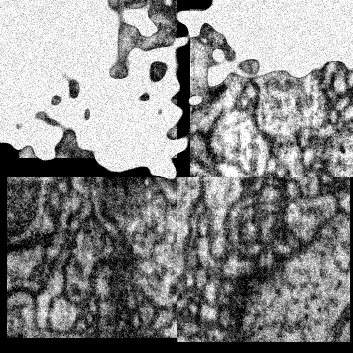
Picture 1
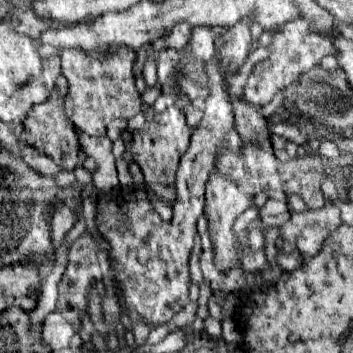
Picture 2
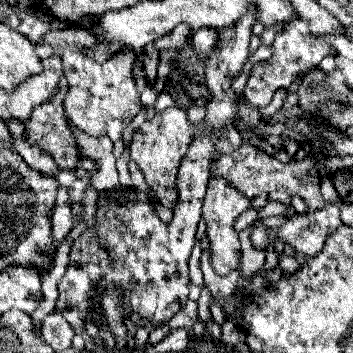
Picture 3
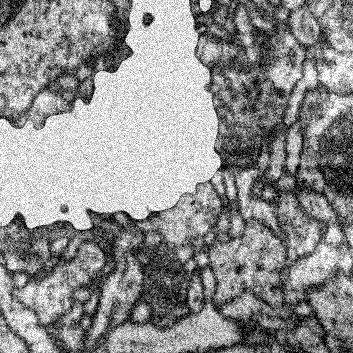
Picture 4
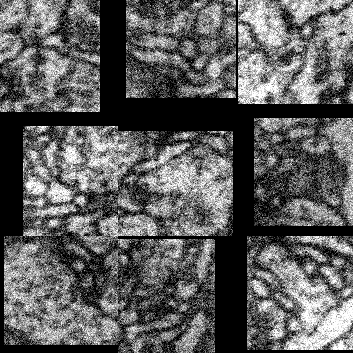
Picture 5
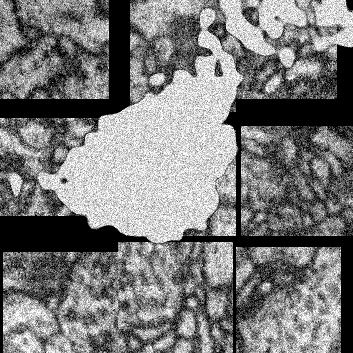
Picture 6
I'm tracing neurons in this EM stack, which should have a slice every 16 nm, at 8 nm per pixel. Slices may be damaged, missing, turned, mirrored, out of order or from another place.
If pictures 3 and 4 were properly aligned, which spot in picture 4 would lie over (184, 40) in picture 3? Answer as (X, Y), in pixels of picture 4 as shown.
(162, 312)

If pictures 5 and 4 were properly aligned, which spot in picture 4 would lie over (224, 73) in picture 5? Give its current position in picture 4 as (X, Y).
(259, 220)

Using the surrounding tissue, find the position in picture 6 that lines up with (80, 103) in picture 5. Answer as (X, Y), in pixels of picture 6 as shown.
(113, 273)

